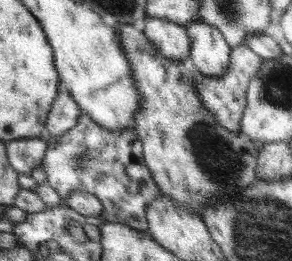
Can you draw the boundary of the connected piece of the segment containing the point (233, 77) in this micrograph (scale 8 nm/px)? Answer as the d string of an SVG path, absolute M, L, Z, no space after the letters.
M242 43L235 48L231 48L230 64L228 64L228 68L226 68L222 76L206 77L203 75L202 82L200 82L200 79L195 82L198 99L210 111L210 115L214 117L214 121L218 125L222 125L224 129L240 132L240 125L247 104L247 89L250 85L250 80L260 70L262 60L264 60L262 57Z

